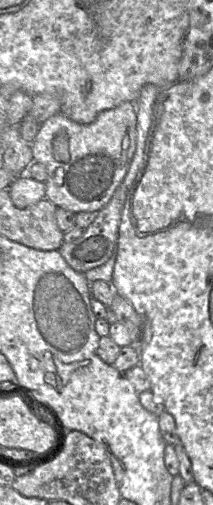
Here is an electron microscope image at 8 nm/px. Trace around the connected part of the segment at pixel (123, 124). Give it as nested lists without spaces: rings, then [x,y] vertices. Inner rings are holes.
[[[123,102],[112,109],[100,112],[90,124],[76,123],[61,113],[51,116],[42,123],[31,146],[33,162],[42,164],[47,170],[45,199],[51,201],[57,208],[63,208],[75,214],[101,210],[110,201],[129,170],[136,150],[136,122],[136,104]],[[61,131],[65,132],[69,139],[70,160],[67,163],[56,161],[53,156],[53,139]]]

